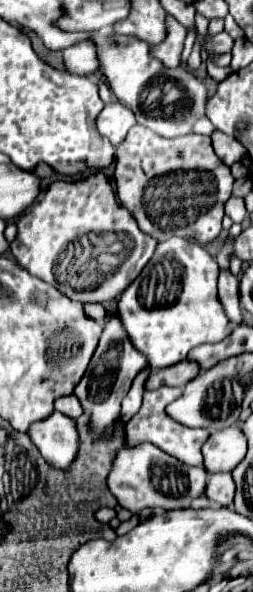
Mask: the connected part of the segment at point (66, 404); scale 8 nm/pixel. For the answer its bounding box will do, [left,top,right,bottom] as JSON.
[56,395,82,419]

